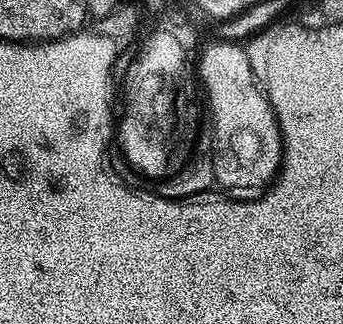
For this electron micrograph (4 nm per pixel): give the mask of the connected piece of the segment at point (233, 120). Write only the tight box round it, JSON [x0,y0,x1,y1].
[221,87,283,201]

